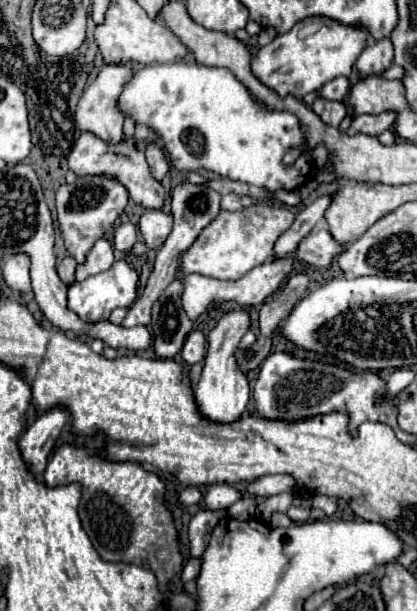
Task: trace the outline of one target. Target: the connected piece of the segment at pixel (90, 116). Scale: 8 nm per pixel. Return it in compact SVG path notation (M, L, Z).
M105 65L97 79L83 91L77 109L75 109L75 123L81 131L93 133L95 137L107 141L107 143L119 143L123 139L123 113L117 109L117 97L123 89L123 85L131 79L133 69L129 65Z

